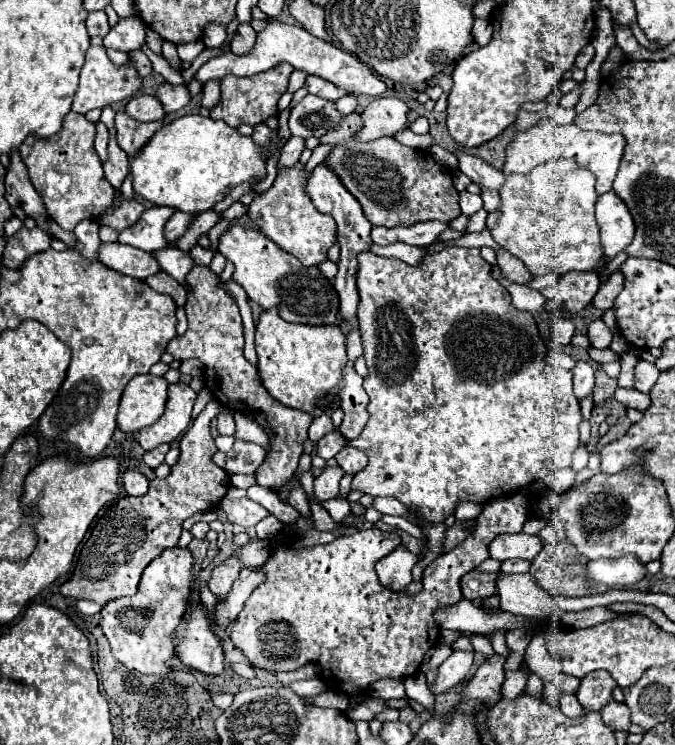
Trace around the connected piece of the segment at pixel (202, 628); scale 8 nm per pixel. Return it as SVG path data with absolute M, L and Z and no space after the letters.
M189 603L185 617L175 635L177 657L191 669L205 675L221 675L225 657L219 639L211 631L211 621L205 617L205 607Z

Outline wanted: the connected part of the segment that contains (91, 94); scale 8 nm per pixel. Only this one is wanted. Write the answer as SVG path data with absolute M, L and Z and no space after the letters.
M91 45L87 49L87 57L85 57L85 65L81 69L81 81L79 81L79 89L75 93L75 99L73 99L73 107L71 111L75 113L81 113L85 115L87 111L99 107L107 107L107 105L113 105L113 103L119 103L123 99L131 99L139 89L141 89L141 75L137 73L133 61L127 61L123 67L115 65L107 53L105 53L105 47L95 47Z

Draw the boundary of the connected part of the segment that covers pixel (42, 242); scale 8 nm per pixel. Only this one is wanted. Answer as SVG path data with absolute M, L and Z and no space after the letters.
M21 227L13 237L7 239L1 261L9 269L19 269L27 257L31 257L33 253L45 251L49 247L51 247L51 237L43 229Z

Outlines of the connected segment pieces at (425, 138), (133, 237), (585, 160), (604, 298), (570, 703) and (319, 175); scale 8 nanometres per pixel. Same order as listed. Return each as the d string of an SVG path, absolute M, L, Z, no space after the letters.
M409 129L401 131L395 139L397 139L399 143L407 145L407 147L421 149L421 151L429 151L429 149L431 149L431 145L433 145L433 139L431 139L431 135L429 135L429 133L425 133L425 135L415 135L415 133L411 133Z
M149 207L143 211L139 221L133 227L127 227L119 233L119 243L143 249L147 253L161 251L169 247L169 241L165 239L165 223L175 213L173 207Z
M543 117L533 127L515 135L515 139L509 143L503 171L507 171L507 173L527 173L533 167L541 165L543 161L565 155L565 157L575 159L579 165L585 165L597 177L597 193L603 195L603 193L611 191L613 179L617 175L617 169L619 169L619 161L623 157L623 147L625 147L625 139L623 139L621 133L609 133L609 135L599 133L599 131L589 133L589 131L579 129L575 123L559 125L557 121Z
M621 271L619 273L613 273L605 283L601 283L597 295L593 297L591 305L601 309L601 311L607 311L613 307L613 301L617 297L617 293L621 291L621 285L623 285L623 277L621 277Z
M561 693L561 711L569 717L581 717L583 715L581 703L577 701L575 695L569 695L569 693Z
M321 163L313 169L309 185L307 185L307 193L313 201L313 205L321 213L331 215L337 221L337 227L339 227L337 241L339 241L339 247L341 247L341 259L339 259L339 273L333 281L333 287L339 293L339 299L341 299L341 317L343 317L341 329L343 329L343 333L347 333L349 329L357 327L357 305L359 305L359 295L357 295L357 287L355 287L355 273L357 273L357 267L359 267L357 255L361 251L369 251L369 247L373 245L373 241L371 241L373 225L365 219L359 201L345 189L341 179L325 163Z

